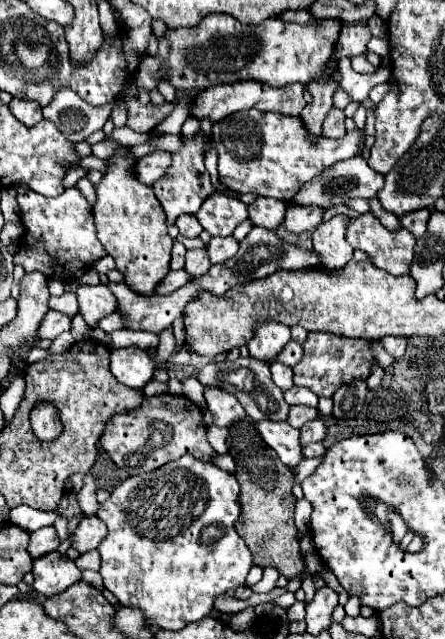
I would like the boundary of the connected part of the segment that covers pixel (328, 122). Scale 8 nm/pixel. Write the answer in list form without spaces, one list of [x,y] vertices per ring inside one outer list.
[[[331,110],[323,122],[325,138],[343,138],[345,136],[345,114],[343,110]]]

